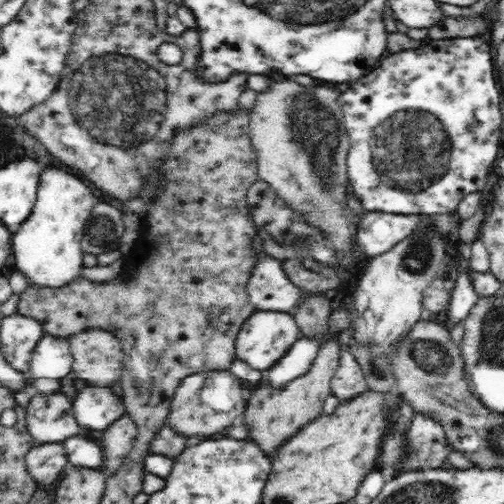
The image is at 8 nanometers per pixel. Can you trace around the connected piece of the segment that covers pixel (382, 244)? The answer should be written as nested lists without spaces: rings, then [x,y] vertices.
[[[367,212],[357,219],[356,247],[373,257],[384,254],[418,229],[423,216]]]

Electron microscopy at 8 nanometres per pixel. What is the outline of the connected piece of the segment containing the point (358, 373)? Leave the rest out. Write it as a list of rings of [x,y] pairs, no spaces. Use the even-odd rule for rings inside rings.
[[[342,344],[341,348],[339,367],[332,377],[330,388],[332,395],[341,401],[347,401],[366,391],[366,381],[360,365],[348,351],[349,346]]]

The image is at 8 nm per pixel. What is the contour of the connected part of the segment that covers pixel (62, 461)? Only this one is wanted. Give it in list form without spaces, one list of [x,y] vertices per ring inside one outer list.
[[[63,443],[36,444],[25,456],[27,471],[40,487],[60,480],[68,462]]]

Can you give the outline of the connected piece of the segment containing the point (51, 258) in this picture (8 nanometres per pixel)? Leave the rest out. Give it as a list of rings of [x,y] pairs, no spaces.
[[[46,168],[40,175],[33,211],[18,232],[11,236],[16,268],[31,280],[32,286],[58,288],[84,276],[82,236],[93,208],[98,203],[94,190],[74,172]]]

